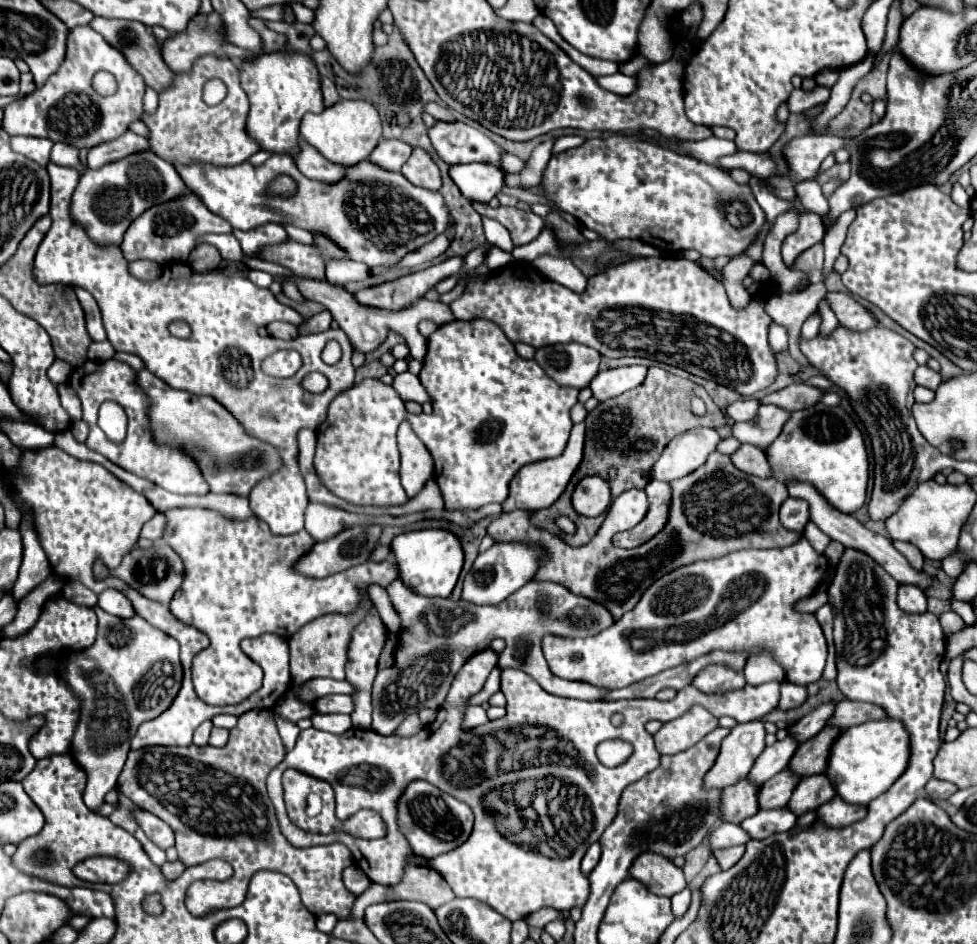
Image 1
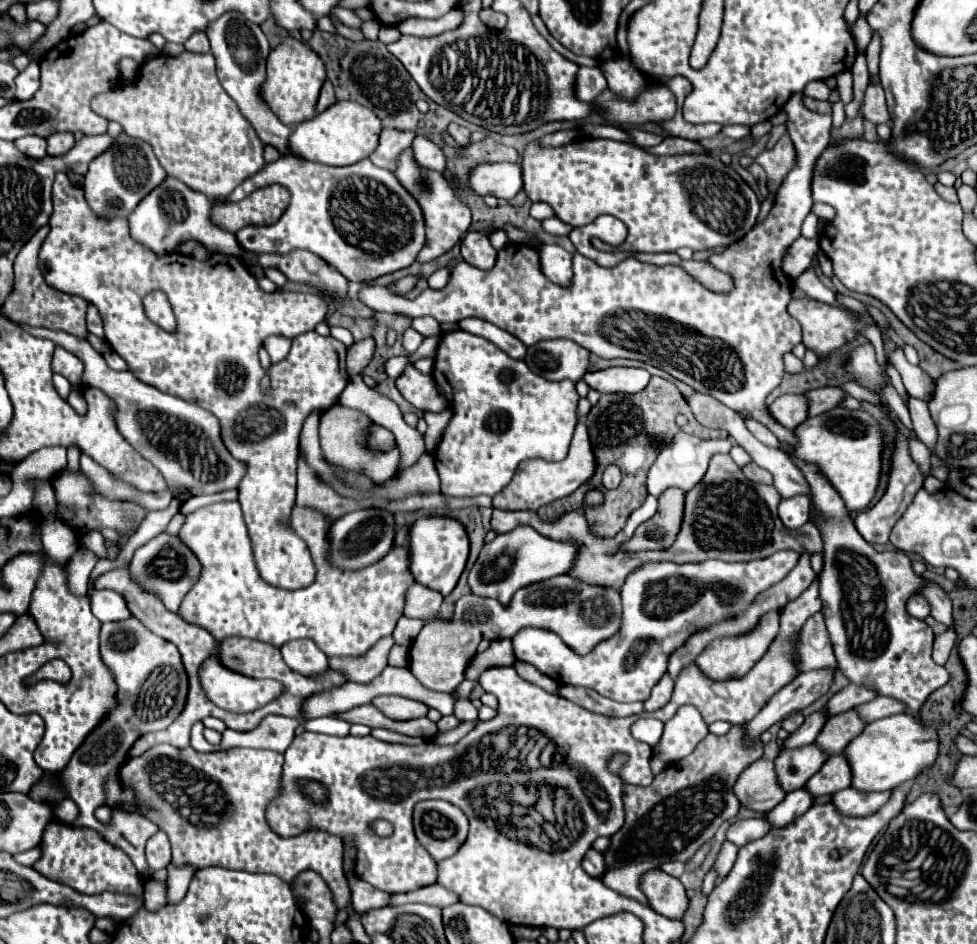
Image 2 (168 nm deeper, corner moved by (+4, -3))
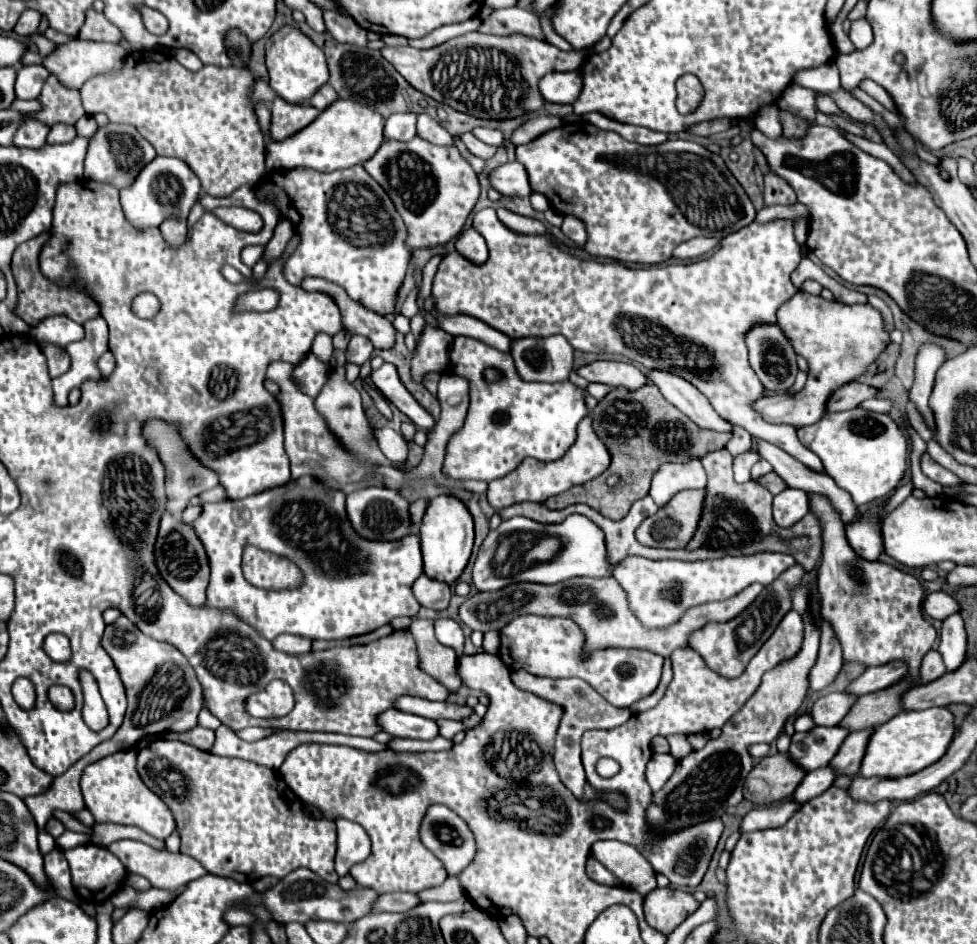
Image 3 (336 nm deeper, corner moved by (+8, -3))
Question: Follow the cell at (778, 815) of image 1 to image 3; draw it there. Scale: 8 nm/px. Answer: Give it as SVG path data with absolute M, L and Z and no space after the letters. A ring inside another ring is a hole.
M829 766L809 772L803 778L803 782L797 786L797 790L793 792L793 802L797 802L799 806L809 802L811 798L823 794L833 784L833 780L835 780L835 774L833 774L833 770Z

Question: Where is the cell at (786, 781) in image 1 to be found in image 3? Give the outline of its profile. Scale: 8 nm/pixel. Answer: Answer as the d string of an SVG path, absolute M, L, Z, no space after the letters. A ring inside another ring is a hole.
M819 726L803 734L795 732L787 754L803 772L813 772L831 762L831 758L837 754L847 734L849 732L839 726L833 726L833 728Z

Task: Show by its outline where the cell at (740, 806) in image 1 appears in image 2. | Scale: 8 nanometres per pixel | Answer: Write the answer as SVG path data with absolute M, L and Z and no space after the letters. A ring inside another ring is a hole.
M763 758L741 772L735 782L735 794L745 808L757 812L769 812L785 798L785 790L777 782L775 764Z

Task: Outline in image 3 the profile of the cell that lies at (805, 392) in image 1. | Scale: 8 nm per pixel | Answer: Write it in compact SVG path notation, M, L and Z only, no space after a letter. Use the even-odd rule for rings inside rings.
M849 382L843 384L839 390L835 390L835 394L829 396L827 400L827 412L841 412L841 410L851 410L855 406L859 406L859 402L873 398L877 394L875 388L859 384L859 382Z

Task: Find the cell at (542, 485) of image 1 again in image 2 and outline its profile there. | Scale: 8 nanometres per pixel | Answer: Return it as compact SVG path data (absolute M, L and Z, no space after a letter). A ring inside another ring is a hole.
M579 422L575 428L575 436L573 436L567 458L561 462L547 462L547 460L521 462L517 466L517 472L515 472L513 480L509 482L509 486L505 486L505 490L501 490L499 494L493 496L493 508L499 508L499 510L539 510L541 506L545 506L557 498L569 496L581 484L585 484L593 476L595 464L597 464L597 460L593 458L593 448L589 442L587 426L583 422Z

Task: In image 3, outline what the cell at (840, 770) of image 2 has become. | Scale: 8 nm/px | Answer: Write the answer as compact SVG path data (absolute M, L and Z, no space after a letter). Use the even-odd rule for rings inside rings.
M861 730L861 732L851 732L843 740L839 752L829 762L829 766L833 766L837 776L855 776L859 772L861 758L865 754L865 746L867 746L869 736L871 736L871 730Z

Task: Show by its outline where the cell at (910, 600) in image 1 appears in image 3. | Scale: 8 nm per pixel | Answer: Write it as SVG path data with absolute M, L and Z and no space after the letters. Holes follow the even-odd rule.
M931 592L923 602L923 612L935 620L947 618L949 614L953 614L957 610L959 610L957 602L945 592Z

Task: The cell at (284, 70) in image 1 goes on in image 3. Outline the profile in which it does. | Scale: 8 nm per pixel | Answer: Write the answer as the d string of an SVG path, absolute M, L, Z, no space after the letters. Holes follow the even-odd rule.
M283 26L265 44L269 84L279 98L291 104L307 104L309 98L329 80L329 70L325 54L317 48L301 30L293 26Z

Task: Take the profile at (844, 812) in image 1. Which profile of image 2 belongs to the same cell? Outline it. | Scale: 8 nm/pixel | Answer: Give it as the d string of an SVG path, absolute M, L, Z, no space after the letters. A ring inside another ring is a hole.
M845 788L833 794L833 804L845 816L869 816L875 814L891 798L891 792L893 790L885 790L881 794L863 794L861 790Z

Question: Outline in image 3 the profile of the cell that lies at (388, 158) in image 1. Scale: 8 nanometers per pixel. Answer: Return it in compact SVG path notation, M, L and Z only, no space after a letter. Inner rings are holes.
M393 114L385 120L385 140L407 142L415 136L415 114Z

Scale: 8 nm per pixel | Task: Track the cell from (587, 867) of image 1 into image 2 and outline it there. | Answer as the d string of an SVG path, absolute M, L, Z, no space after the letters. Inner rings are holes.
M591 848L591 850L585 854L585 858L583 858L583 868L585 868L585 872L587 872L589 876L601 878L601 876L605 874L605 870L607 870L605 860L603 860L603 854Z

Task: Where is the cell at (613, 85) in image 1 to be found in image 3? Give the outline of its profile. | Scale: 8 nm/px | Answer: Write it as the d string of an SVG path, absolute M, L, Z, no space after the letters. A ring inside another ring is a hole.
M581 70L571 72L553 72L541 78L541 94L547 102L555 104L573 104L583 90Z

